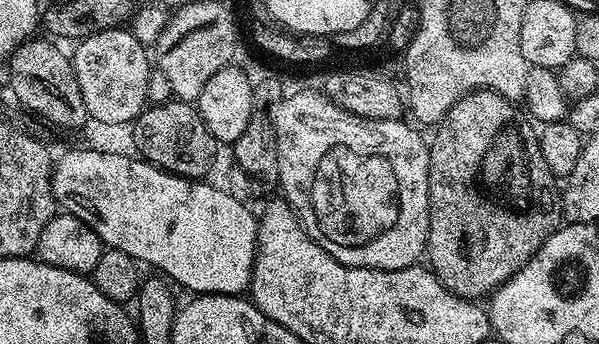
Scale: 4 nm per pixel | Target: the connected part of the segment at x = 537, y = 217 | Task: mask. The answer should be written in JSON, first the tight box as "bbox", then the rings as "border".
{"bbox":[424,89,563,301],"border":[[[476,89],[474,93],[463,95],[436,126],[437,138],[429,145],[429,234],[424,256],[427,258],[428,268],[432,269],[439,283],[443,283],[447,291],[468,301],[488,298],[500,285],[507,283],[507,279],[511,279],[511,275],[518,273],[529,262],[531,255],[535,255],[535,251],[543,247],[545,240],[558,229],[563,221],[563,209],[559,204],[559,181],[553,176],[552,171],[547,167],[547,162],[543,159],[543,151],[539,147],[537,138],[538,130],[534,122],[520,108],[517,110],[513,105],[516,104],[510,98],[490,89]]]}

